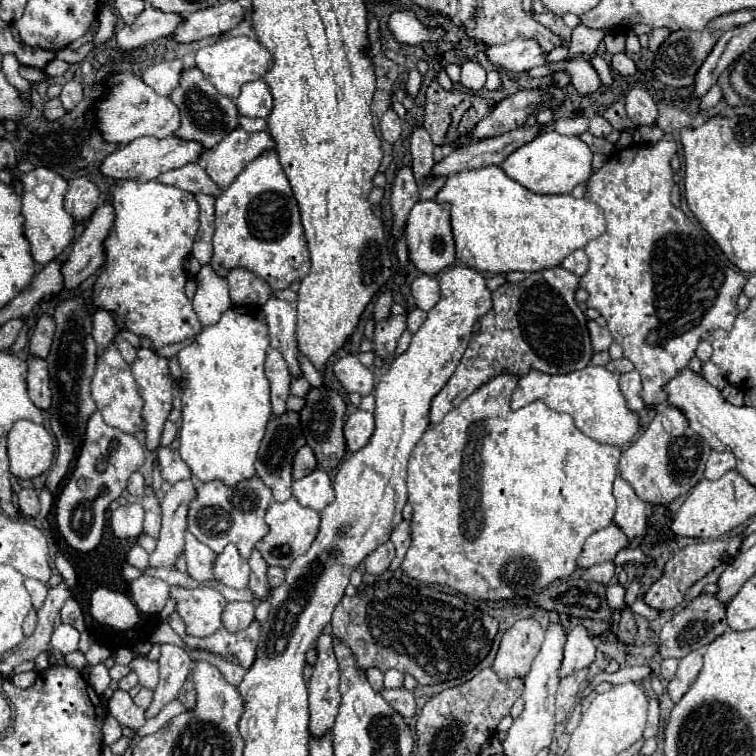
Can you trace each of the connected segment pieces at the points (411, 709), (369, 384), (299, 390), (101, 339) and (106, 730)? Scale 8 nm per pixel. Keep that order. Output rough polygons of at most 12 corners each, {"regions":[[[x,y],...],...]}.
{"regions":[[[408,689],[380,693],[402,717],[414,717],[416,699]],[[354,355],[334,363],[346,393],[368,395],[374,389],[370,369]],[[304,377],[290,385],[292,395],[306,397],[310,383]],[[108,311],[94,313],[96,355],[100,357],[118,333]],[[108,715],[102,727],[104,745],[122,737],[122,727]]]}

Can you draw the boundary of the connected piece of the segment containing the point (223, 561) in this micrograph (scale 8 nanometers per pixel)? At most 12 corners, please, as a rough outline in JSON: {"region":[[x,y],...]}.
{"region":[[228,545],[216,557],[214,575],[226,587],[246,589],[250,567]]}

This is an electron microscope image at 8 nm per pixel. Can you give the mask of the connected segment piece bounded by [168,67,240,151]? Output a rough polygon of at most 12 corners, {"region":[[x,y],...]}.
{"region":[[198,67],[168,97],[180,109],[174,135],[214,149],[240,127],[236,103]]}

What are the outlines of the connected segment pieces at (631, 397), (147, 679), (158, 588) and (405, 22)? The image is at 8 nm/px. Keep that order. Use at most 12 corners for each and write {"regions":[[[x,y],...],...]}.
{"regions":[[[638,371],[620,375],[620,391],[630,411],[642,411]],[[148,657],[130,663],[140,685],[154,689],[158,685],[158,663]],[[150,575],[130,583],[132,601],[146,615],[164,609],[168,583]],[[410,11],[390,15],[388,27],[406,45],[436,41],[442,29],[426,29]]]}

